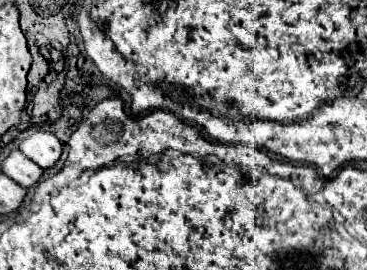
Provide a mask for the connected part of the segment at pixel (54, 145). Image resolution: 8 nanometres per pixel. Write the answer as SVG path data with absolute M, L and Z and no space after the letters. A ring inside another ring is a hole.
M49 131L31 133L25 141L21 141L19 149L23 155L27 155L31 161L35 161L43 169L53 167L61 157L61 143Z

